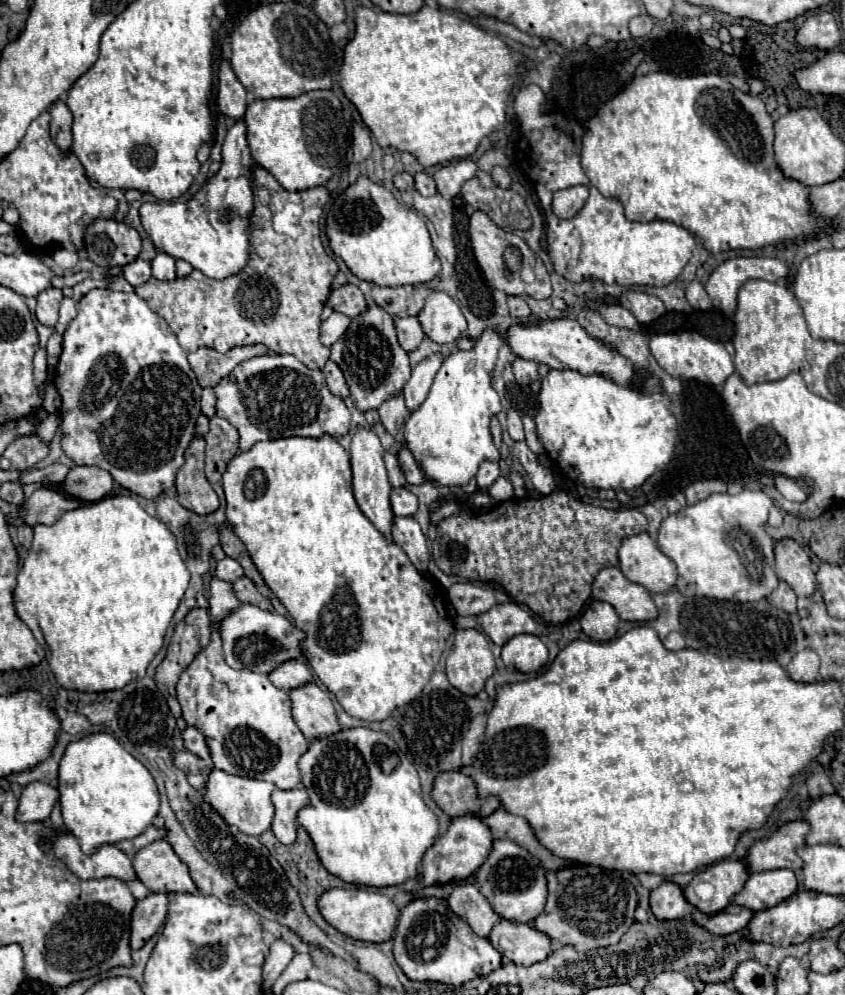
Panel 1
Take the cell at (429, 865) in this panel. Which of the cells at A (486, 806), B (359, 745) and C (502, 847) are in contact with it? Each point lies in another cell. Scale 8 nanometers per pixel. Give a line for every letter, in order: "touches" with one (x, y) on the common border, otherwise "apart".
A: touches (469, 814)
B: touches (424, 853)
C: touches (485, 860)

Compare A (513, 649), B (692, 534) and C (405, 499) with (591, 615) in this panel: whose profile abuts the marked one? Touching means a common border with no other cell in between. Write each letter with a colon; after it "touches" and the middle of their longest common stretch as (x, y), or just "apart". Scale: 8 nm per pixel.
A: apart
B: apart
C: apart

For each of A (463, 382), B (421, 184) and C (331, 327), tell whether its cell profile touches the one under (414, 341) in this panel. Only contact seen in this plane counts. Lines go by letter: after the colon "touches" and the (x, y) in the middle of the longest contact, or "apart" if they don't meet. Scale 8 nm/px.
A: apart
B: apart
C: apart

